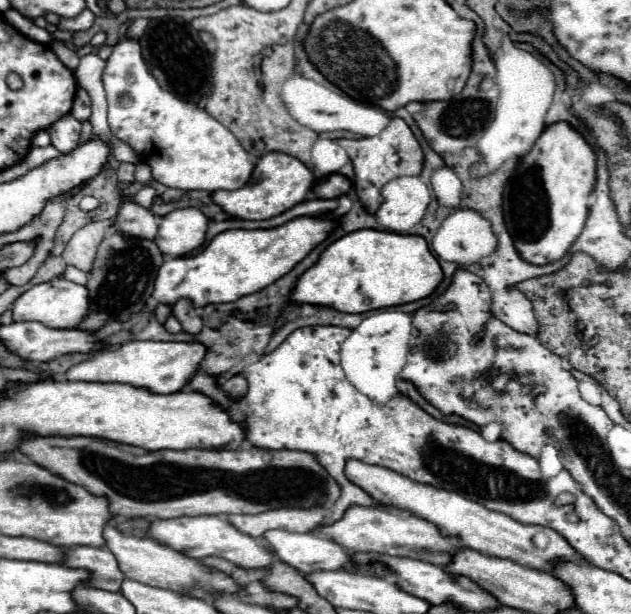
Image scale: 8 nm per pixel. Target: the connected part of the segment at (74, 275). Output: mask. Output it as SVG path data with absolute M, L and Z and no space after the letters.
M68 266L62 276L64 276L66 280L76 282L76 284L86 284L86 280L88 280L88 274L82 272L82 270L78 270L78 268L74 268L74 266Z

